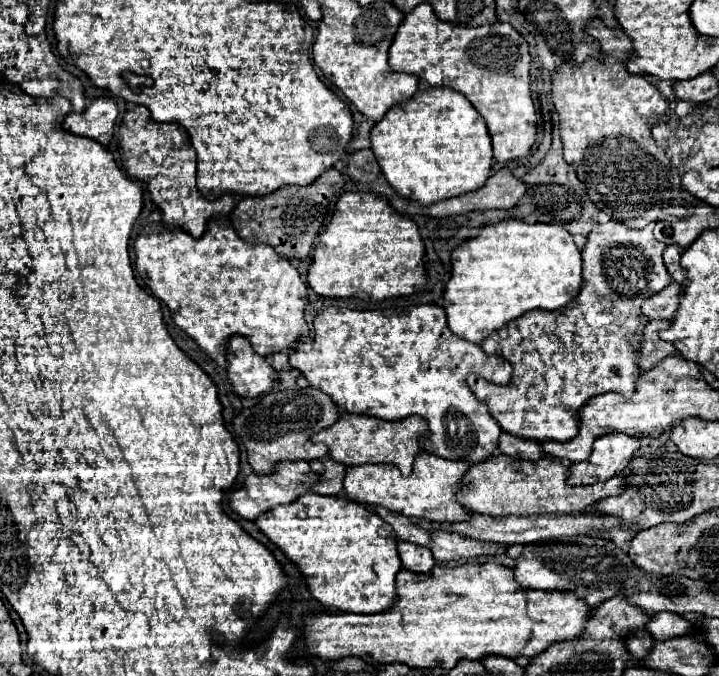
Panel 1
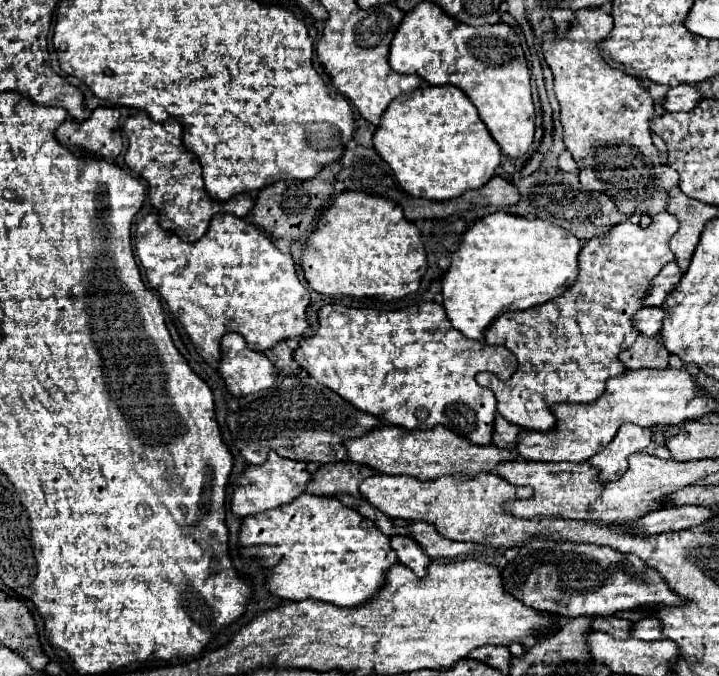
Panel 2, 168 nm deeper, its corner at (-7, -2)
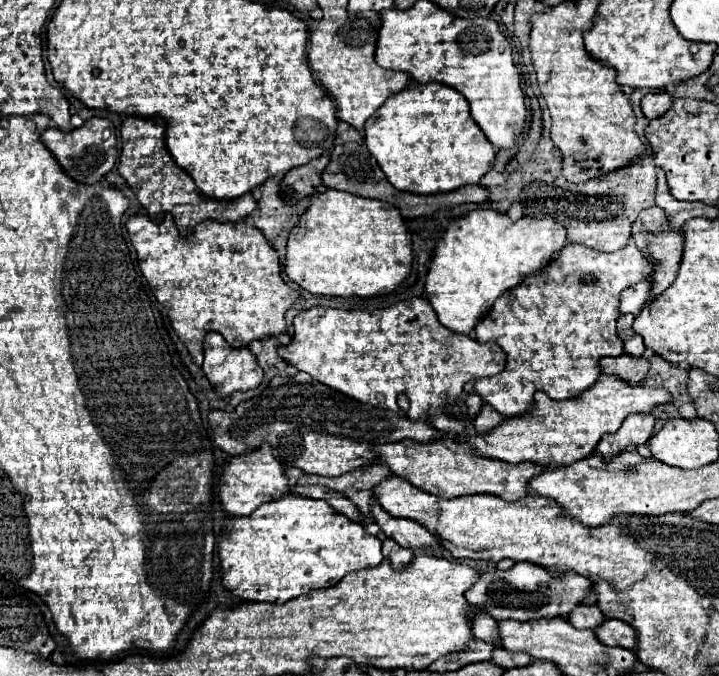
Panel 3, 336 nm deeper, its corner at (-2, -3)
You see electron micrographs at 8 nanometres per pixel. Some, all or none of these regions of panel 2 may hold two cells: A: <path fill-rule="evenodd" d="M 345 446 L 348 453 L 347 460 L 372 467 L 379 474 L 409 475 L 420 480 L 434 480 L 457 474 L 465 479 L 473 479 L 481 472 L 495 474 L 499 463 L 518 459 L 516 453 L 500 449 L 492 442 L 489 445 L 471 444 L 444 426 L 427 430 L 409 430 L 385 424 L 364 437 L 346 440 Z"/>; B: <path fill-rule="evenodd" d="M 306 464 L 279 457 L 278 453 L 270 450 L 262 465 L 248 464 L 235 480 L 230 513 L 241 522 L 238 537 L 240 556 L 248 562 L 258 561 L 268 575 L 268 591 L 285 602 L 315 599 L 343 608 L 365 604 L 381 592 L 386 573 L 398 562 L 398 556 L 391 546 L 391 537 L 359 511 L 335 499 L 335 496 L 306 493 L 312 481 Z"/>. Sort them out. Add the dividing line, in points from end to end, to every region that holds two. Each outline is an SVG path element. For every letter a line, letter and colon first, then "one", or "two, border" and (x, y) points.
A: one
B: two, border (305, 492), (303, 491), (292, 502), (240, 519)

